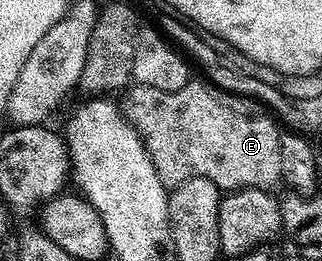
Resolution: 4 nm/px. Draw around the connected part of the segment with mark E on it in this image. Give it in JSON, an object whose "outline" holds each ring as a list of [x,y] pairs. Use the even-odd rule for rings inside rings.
{"outline":[[[190,81],[183,85],[183,89],[174,91],[133,85],[128,88],[127,94],[129,96],[125,99],[125,108],[123,105],[125,120],[145,144],[145,154],[153,163],[157,176],[161,178],[162,187],[172,189],[188,179],[206,179],[225,193],[243,191],[247,187],[272,192],[273,186],[282,182],[282,132],[277,131],[278,124],[272,118],[252,119],[251,116],[236,111],[225,100],[228,98],[224,94],[218,93],[205,81]]]}

